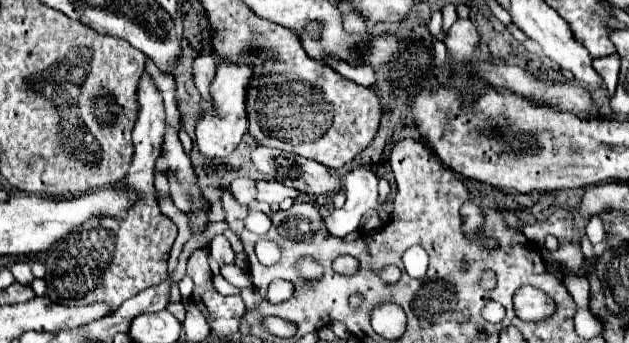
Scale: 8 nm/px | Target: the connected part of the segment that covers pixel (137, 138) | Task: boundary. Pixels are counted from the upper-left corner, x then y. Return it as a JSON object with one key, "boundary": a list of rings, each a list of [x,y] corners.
{"boundary":[[[147,71],[143,73],[143,79],[139,83],[139,105],[141,105],[139,119],[133,129],[135,153],[125,177],[125,189],[131,189],[137,195],[137,201],[131,205],[125,219],[117,219],[109,215],[89,219],[83,225],[75,227],[75,231],[71,231],[65,239],[57,241],[49,249],[45,259],[45,267],[47,267],[45,281],[47,281],[47,297],[53,299],[55,303],[63,303],[69,307],[105,303],[111,307],[111,313],[113,313],[123,301],[131,299],[139,291],[145,291],[169,277],[169,251],[177,237],[177,225],[159,211],[157,191],[153,185],[153,179],[155,179],[153,167],[155,167],[155,159],[159,157],[159,147],[163,145],[163,99],[159,99],[159,91],[155,91],[155,85],[151,83],[151,77],[147,77]]]}

